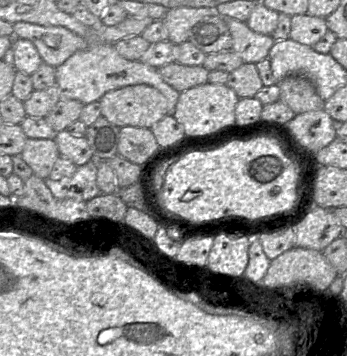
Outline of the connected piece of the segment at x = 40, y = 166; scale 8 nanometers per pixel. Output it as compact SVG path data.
M27 138L21 156L33 174L46 179L60 155L54 139Z

